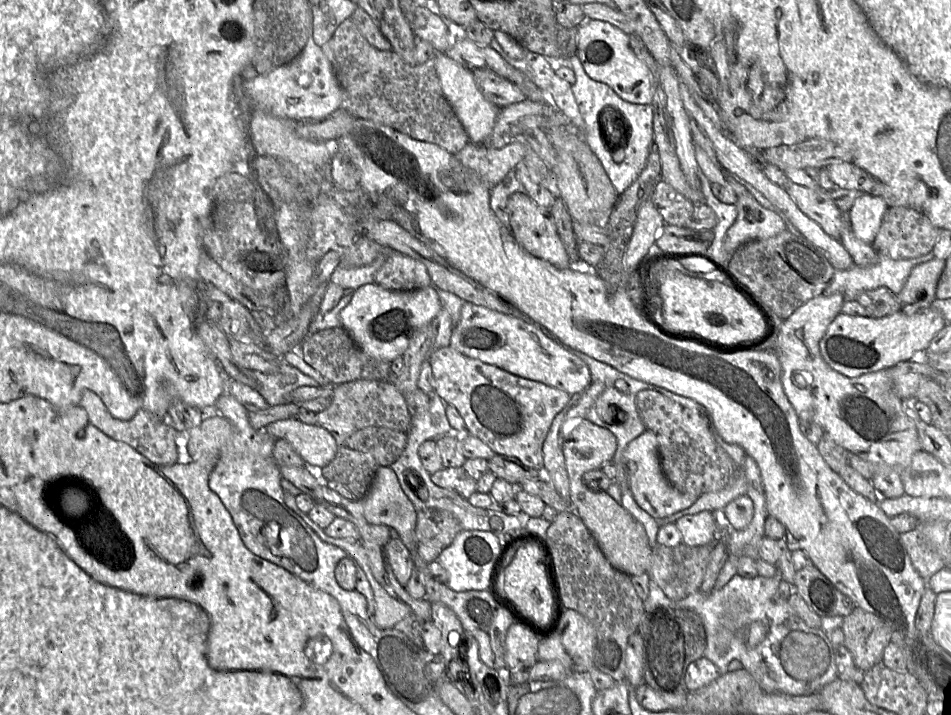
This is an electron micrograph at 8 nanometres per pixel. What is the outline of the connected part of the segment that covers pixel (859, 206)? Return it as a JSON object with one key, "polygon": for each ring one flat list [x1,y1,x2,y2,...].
{"polygon":[[863,194,857,197,848,211,849,222,856,237,866,244,871,244,888,208,880,196]]}

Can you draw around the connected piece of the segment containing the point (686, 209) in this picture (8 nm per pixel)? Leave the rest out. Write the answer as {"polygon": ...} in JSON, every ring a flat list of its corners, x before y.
{"polygon":[[661,179,653,191,652,201,665,224,687,228,694,204,684,195]]}

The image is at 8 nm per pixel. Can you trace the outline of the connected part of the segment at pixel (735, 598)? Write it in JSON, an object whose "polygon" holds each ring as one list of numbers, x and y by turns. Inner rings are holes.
{"polygon":[[778,573,777,575,775,575,774,577,771,577,771,578,766,578,766,577,760,577,760,576,756,576,755,578,751,578,751,579,747,579,747,578,744,578,738,574,735,574,730,580,729,582,724,585,721,589,719,590,713,590,711,593,709,594,705,594,705,593,702,593,700,590,698,591,695,591,694,593,688,595,687,597,679,600,679,601,676,601,675,603,674,602,671,602,670,598,666,597,666,594,661,590,661,588,653,581,650,580,650,583,649,583,649,595,647,597,647,599,645,601,643,601,643,604,644,604,644,607,645,607,645,610,646,611,650,611,650,610,653,610,654,608,656,608,657,606,660,606,660,605,674,605,675,607,684,607,684,608,689,608,689,609,692,609,694,610,696,613,698,613,704,620,705,622,705,629,706,629,706,638,707,638,707,645,706,645,706,649,705,649,705,653,704,653,704,658,710,660,717,668,717,670,719,671,720,675,724,675,724,674,727,674,729,672,733,672,734,670,732,671,729,671,729,664,730,662,728,661,727,659,727,653,726,654,723,654,723,653,718,653,717,651,717,648,716,648,716,645,715,645,715,637,717,636,717,622,719,622,719,618,723,615,723,609,725,612,727,611,740,611,741,613,737,613,737,624,739,626,739,629,744,629,745,626,747,626,748,624,750,624,753,620,755,619,759,619,761,621,761,623,764,623,766,626,768,626,768,616,771,618,771,619,783,619,789,615,792,615,792,614,795,614,797,615,798,617,800,617,808,626,810,627,814,627,814,628,822,628,826,634,828,635,829,639,830,639,830,634,831,632,836,628,836,627,841,627,842,625,842,622,843,622,843,617,842,616,830,616,830,617,822,617,820,618,808,605,807,603,804,601,804,599,801,597,801,595,797,592,797,590,795,589,795,585,794,586,794,589,793,589,793,592,792,594,790,595,790,598,787,602,773,602,772,601,772,598,773,596,775,595,775,593,777,592,778,590,778,586,780,585,780,582,783,581,781,576,780,576,780,573]]}

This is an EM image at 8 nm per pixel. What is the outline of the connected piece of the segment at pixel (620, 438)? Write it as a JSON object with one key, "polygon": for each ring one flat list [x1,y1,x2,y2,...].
{"polygon":[[569,346,563,347,586,363,590,370,592,381,603,383,604,390,586,412,585,419,597,426,609,430,615,435,617,439,617,449,611,461,616,465,619,464,619,462,622,463,623,452,629,443,646,430,637,410,636,396,641,390,650,389,650,387,654,387,654,385,623,374,612,366,599,362,581,351,572,349]]}

